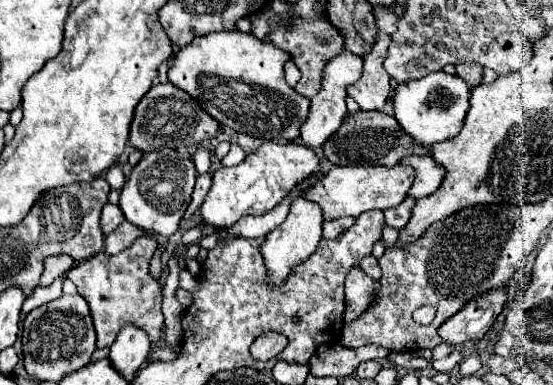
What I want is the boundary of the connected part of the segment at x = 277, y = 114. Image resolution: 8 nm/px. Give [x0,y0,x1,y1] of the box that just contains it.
[169,31,309,141]

